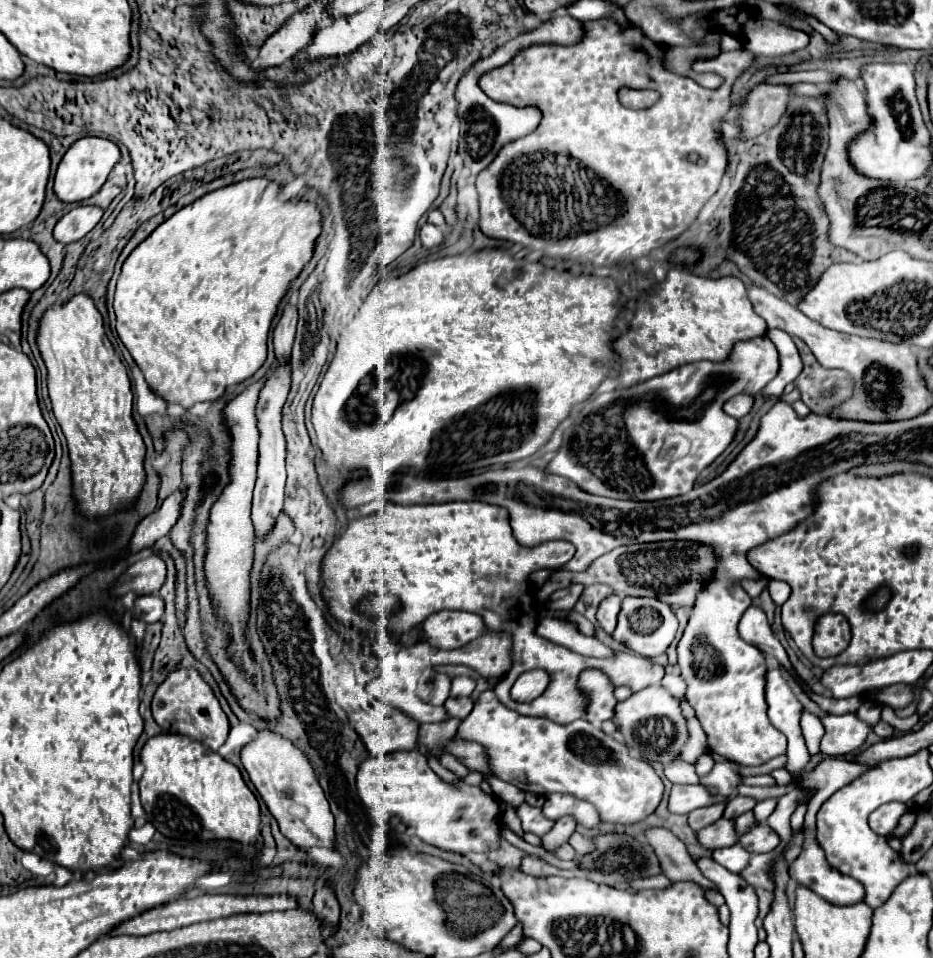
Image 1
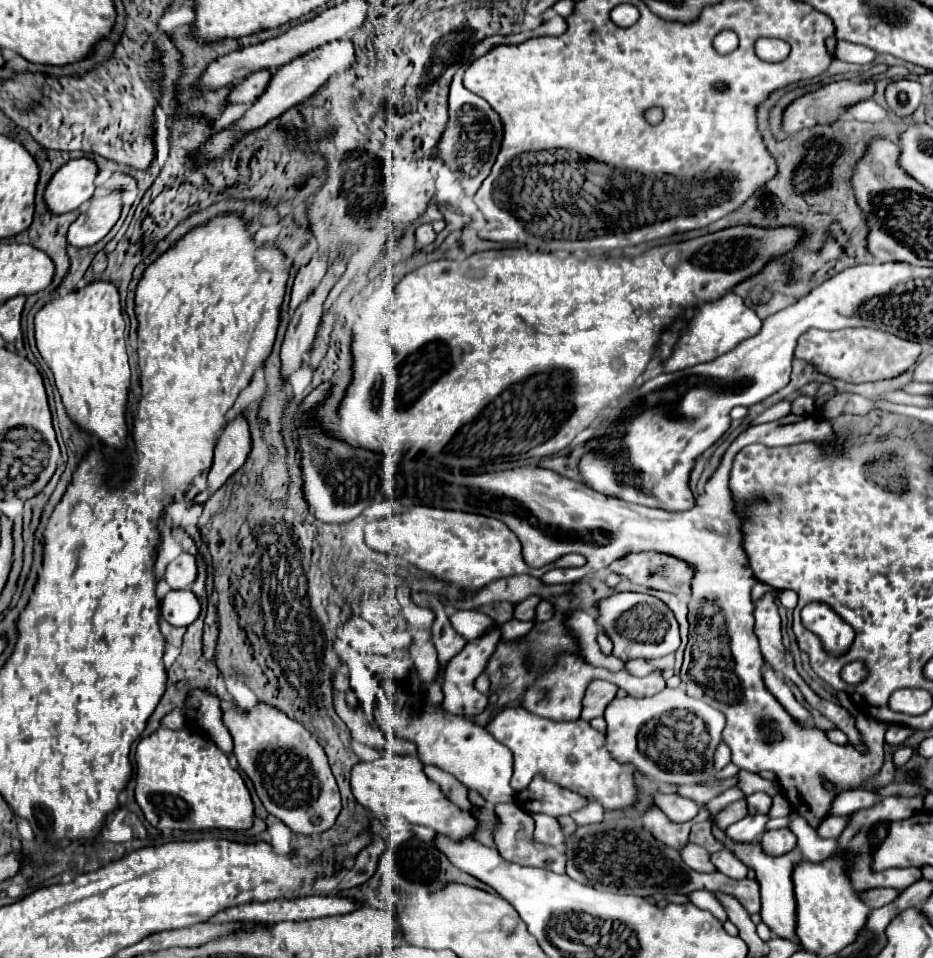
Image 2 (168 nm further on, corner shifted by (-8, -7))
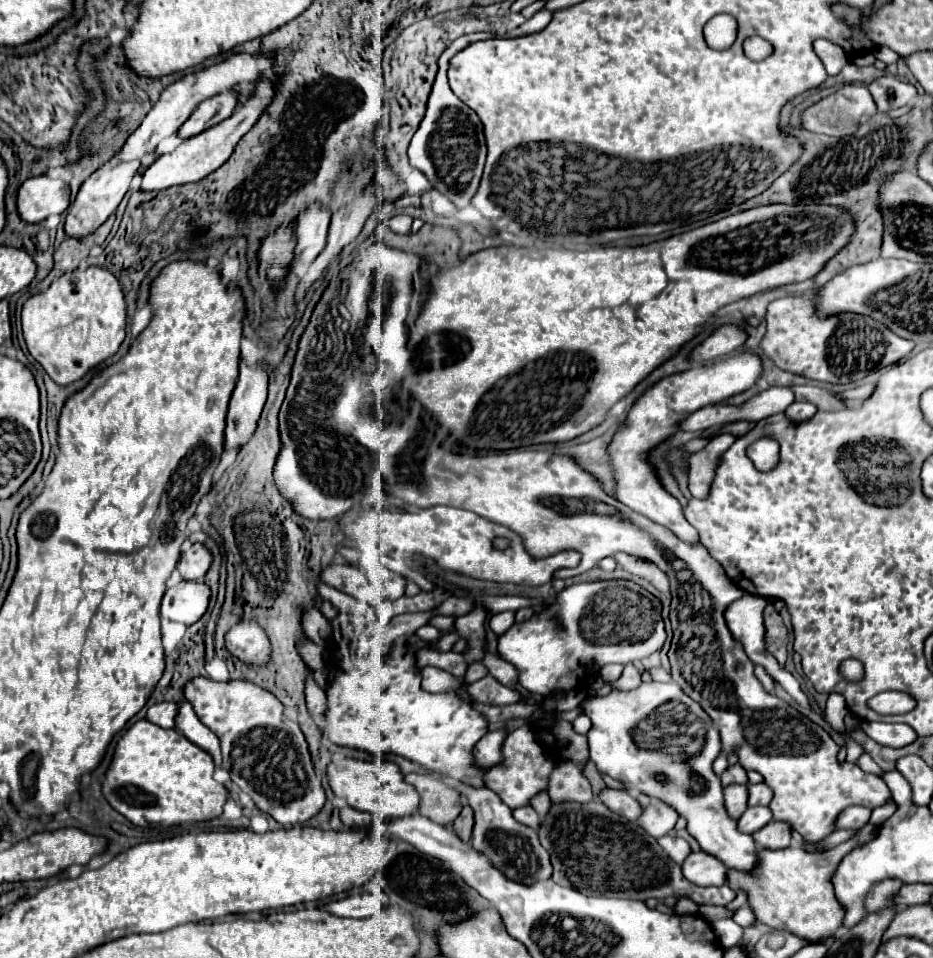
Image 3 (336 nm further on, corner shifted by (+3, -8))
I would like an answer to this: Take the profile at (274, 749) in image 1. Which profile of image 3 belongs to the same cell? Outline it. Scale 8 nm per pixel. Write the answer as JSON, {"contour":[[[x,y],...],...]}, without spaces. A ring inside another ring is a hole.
{"contour":[[[200,675],[186,683],[184,697],[194,707],[198,719],[220,739],[224,769],[230,773],[232,781],[246,795],[250,795],[250,799],[256,803],[260,811],[274,817],[280,825],[298,825],[298,823],[306,823],[312,815],[316,815],[322,809],[326,795],[320,779],[316,777],[306,739],[298,723],[290,721],[284,715],[284,705],[270,691],[242,679],[220,683]]]}

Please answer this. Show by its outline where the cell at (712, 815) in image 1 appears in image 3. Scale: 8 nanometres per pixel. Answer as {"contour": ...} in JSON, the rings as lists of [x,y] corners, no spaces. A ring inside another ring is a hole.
{"contour":[[[730,783],[728,787],[724,787],[724,799],[726,799],[728,815],[734,819],[740,819],[740,815],[748,807],[748,787],[738,785],[738,783]]]}

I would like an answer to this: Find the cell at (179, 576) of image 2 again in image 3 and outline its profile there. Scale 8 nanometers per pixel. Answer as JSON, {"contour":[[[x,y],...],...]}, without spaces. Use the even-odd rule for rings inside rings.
{"contour":[[[194,543],[182,551],[182,557],[176,569],[186,581],[202,581],[212,561],[214,561],[212,551],[202,543]]]}

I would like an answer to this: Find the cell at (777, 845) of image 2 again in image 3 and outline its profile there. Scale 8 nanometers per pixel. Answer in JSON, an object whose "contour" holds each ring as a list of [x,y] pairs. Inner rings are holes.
{"contour":[[[770,821],[766,827],[754,833],[754,841],[758,849],[784,849],[790,845],[792,825],[784,821]]]}

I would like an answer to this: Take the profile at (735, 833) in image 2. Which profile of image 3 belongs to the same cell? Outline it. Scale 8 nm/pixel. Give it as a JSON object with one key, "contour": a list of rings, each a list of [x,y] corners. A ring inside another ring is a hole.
{"contour":[[[748,807],[744,815],[738,819],[738,827],[744,833],[756,833],[762,829],[768,821],[772,821],[770,807]]]}

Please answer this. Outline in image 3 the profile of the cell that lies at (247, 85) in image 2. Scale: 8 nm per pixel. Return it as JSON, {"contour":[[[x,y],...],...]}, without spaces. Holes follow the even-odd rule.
{"contour":[[[224,91],[212,99],[206,99],[196,107],[196,111],[182,123],[178,129],[178,139],[188,139],[192,135],[198,135],[200,131],[206,131],[208,127],[218,125],[222,119],[228,119],[236,107],[236,93]]]}

